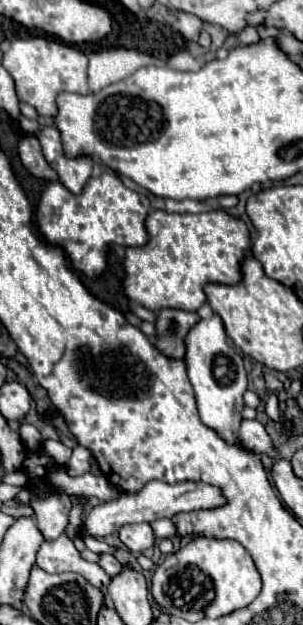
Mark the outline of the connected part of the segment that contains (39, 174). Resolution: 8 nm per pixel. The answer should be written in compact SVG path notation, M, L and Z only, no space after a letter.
M22 136L18 150L20 150L22 164L28 168L30 174L34 174L36 178L44 178L44 180L58 178L58 174L50 168L50 164L42 156L42 148L40 148L40 142L36 136Z

